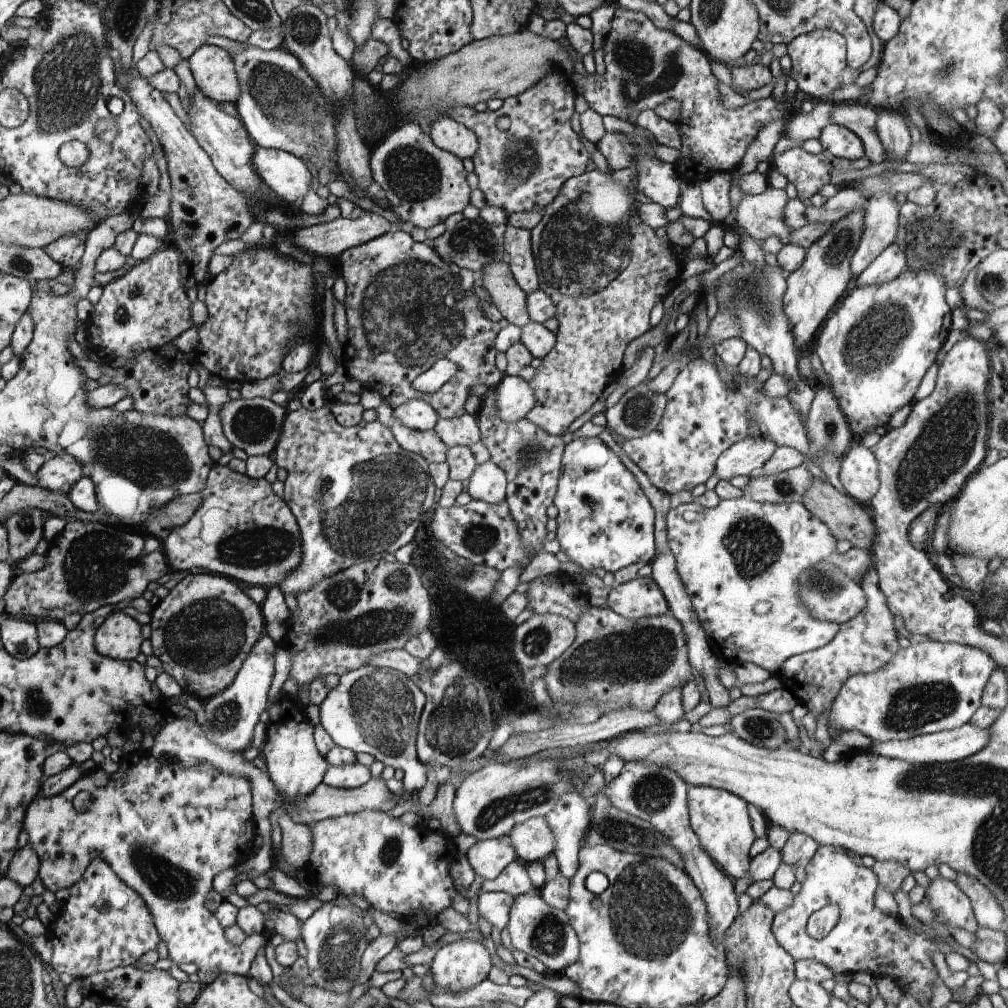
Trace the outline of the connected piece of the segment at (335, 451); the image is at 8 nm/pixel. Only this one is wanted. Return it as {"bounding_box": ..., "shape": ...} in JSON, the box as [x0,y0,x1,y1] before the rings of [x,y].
{"bounding_box":[270,406,434,595],"shape":[[[322,406],[318,410],[311,412],[306,410],[306,408],[300,408],[296,412],[287,412],[284,418],[284,423],[282,424],[282,431],[280,432],[280,437],[278,438],[278,443],[274,448],[273,453],[270,455],[273,463],[276,462],[276,466],[280,468],[285,468],[288,471],[288,478],[284,482],[284,500],[287,505],[290,506],[293,516],[298,522],[298,527],[300,528],[301,538],[302,538],[302,562],[300,566],[296,568],[295,572],[285,578],[284,582],[279,585],[282,593],[296,595],[298,592],[306,592],[310,590],[314,584],[318,584],[322,578],[326,576],[332,576],[336,574],[338,570],[344,570],[344,568],[349,568],[354,564],[360,564],[364,560],[374,560],[384,559],[384,552],[400,552],[400,548],[404,548],[404,544],[411,544],[412,538],[414,538],[414,530],[418,526],[412,526],[412,510],[418,512],[418,514],[428,514],[428,508],[432,508],[434,504],[434,484],[432,484],[432,478],[428,474],[428,464],[422,456],[418,454],[409,452],[399,445],[399,442],[395,440],[394,434],[391,432],[391,428],[386,428],[384,424],[381,424],[378,420],[374,422],[368,422],[366,426],[354,426],[354,427],[344,427],[340,425],[335,419],[334,414],[331,412],[331,408],[328,406]]]}

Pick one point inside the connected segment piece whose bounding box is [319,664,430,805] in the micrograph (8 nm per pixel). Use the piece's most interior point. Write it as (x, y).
(375, 710)

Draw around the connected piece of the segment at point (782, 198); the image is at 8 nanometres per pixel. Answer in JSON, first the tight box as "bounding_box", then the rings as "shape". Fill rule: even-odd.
{"bounding_box":[736,187,793,244],"shape":[[[769,187],[760,195],[744,194],[737,205],[736,223],[758,242],[778,236],[784,244],[790,243],[793,230],[784,224],[784,207],[789,202],[785,190]]]}

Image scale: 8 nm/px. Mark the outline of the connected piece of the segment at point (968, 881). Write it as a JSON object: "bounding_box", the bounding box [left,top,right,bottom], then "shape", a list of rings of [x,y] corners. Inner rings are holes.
{"bounding_box":[956,872,1006,930],"shape":[[[958,872],[956,885],[968,896],[971,901],[974,916],[979,927],[992,930],[1003,930],[1006,918],[1004,910],[989,892],[974,876],[966,872]]]}

